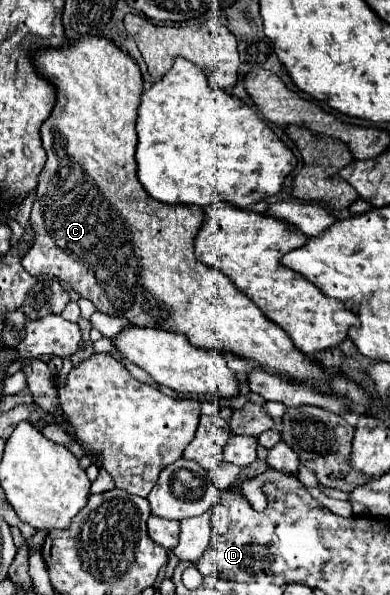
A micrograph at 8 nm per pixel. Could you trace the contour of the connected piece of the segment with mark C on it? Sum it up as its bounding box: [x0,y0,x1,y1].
[23,36,371,408]

